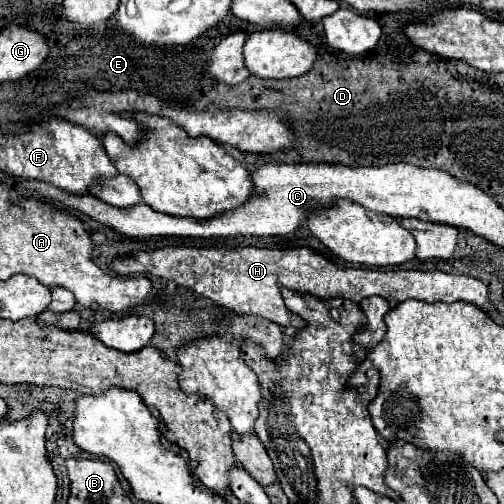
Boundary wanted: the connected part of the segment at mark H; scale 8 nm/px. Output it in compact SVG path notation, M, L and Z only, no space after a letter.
M158 248L152 252L138 252L136 256L124 256L114 260L110 268L122 276L160 276L172 280L184 288L190 288L204 298L214 300L218 306L236 314L252 314L276 322L280 326L292 326L296 330L306 328L306 320L286 310L280 288L288 288L300 294L312 294L318 298L346 298L358 304L368 296L382 296L390 306L396 306L408 298L422 302L468 302L484 312L492 310L488 286L474 276L454 276L438 270L366 270L334 266L310 248Z

